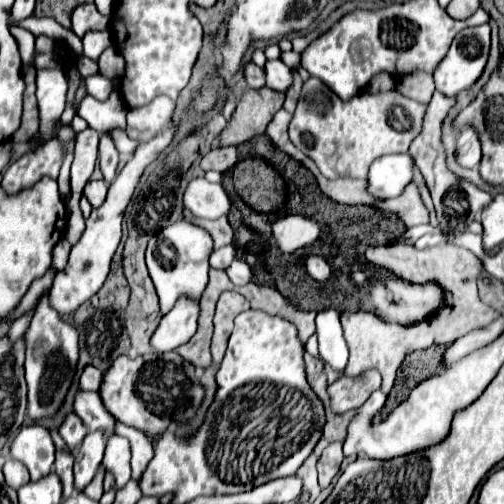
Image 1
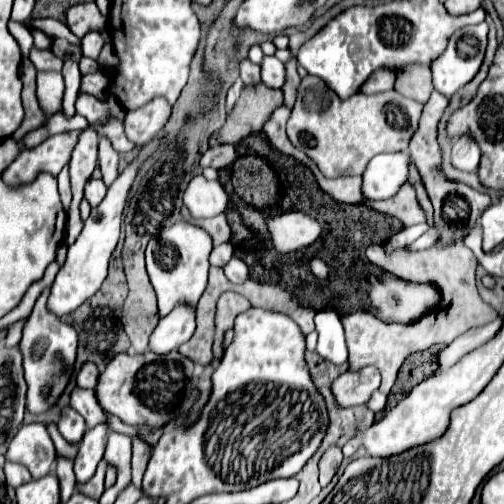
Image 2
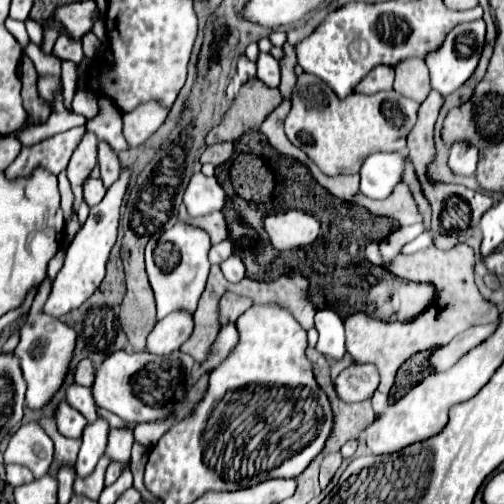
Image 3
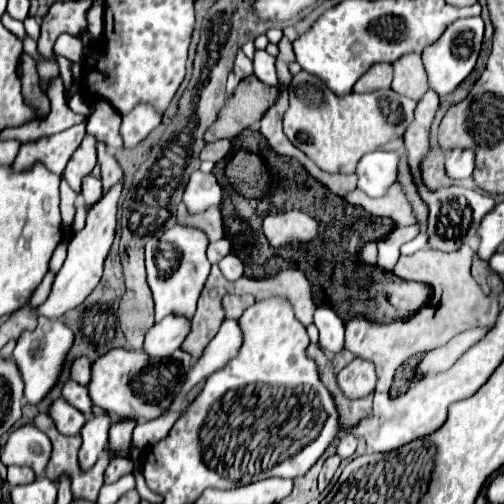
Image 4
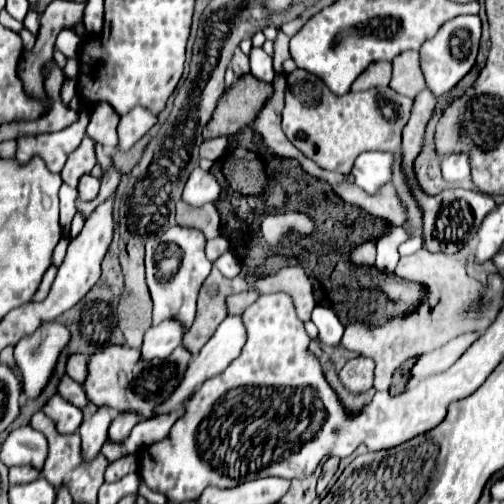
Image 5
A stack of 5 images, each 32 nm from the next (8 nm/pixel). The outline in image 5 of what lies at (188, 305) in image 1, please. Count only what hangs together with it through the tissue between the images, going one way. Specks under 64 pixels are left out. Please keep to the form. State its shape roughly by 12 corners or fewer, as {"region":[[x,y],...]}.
{"region":[[172,320],[144,334],[140,360],[166,358],[182,344],[184,330]]}

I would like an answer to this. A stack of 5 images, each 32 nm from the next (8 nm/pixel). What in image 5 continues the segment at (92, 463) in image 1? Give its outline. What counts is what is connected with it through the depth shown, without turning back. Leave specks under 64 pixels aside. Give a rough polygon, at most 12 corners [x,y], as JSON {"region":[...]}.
{"region":[[98,406],[82,420],[78,434],[88,460],[108,438],[114,412]]}

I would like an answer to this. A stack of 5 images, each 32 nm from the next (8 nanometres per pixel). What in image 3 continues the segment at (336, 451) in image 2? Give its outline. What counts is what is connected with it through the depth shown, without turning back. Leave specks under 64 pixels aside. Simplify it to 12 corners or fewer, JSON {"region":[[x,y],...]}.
{"region":[[328,454],[320,468],[320,484],[332,480],[342,456]]}

